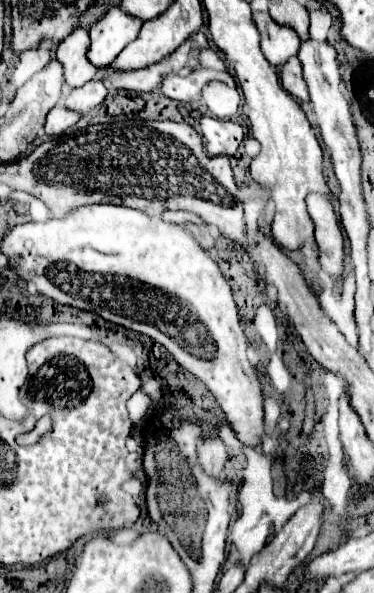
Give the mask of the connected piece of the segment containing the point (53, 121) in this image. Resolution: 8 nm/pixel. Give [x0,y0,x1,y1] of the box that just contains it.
[46,108,80,136]

